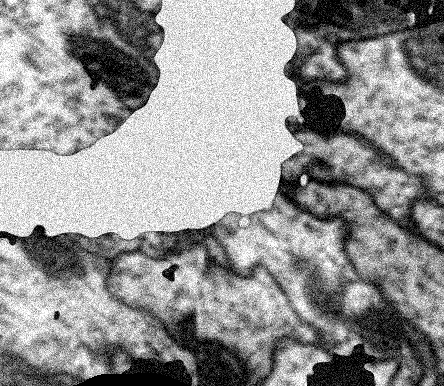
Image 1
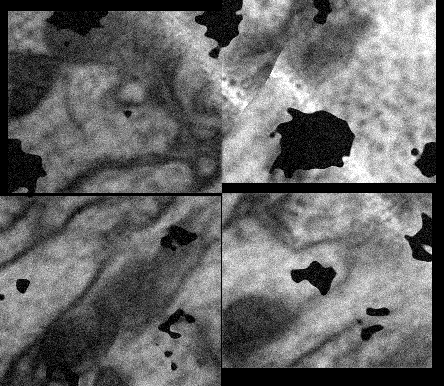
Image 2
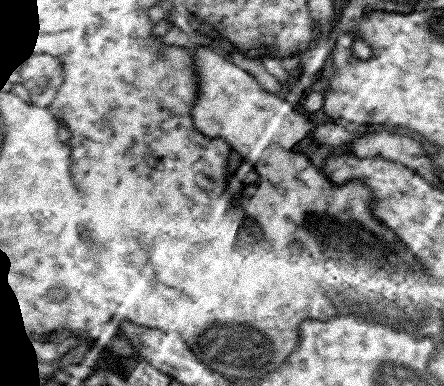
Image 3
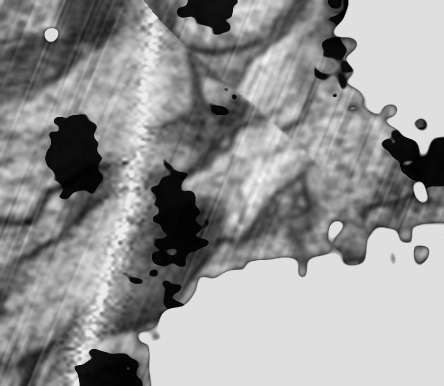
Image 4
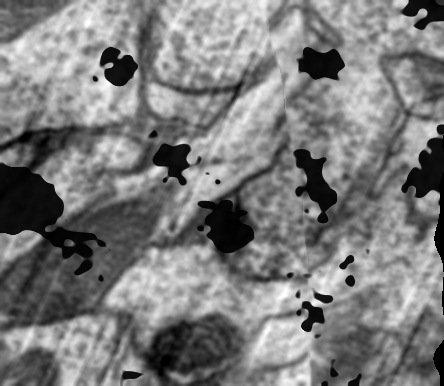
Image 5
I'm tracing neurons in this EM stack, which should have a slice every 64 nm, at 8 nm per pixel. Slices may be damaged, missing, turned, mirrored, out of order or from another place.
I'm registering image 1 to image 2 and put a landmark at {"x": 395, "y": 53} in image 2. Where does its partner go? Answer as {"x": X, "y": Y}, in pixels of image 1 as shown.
{"x": 44, "y": 71}

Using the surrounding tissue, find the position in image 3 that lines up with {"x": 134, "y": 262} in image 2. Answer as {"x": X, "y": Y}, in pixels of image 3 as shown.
{"x": 363, "y": 229}

